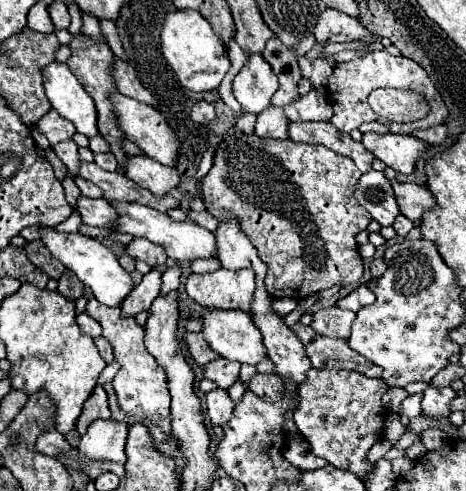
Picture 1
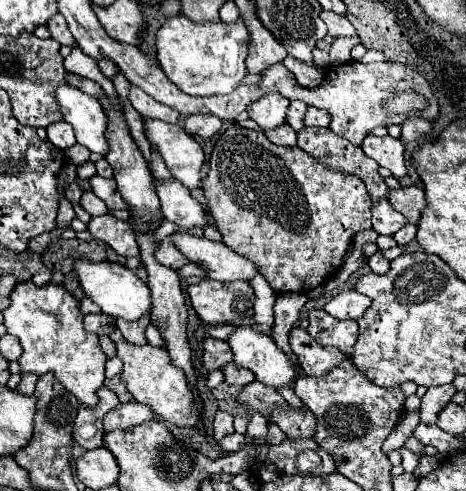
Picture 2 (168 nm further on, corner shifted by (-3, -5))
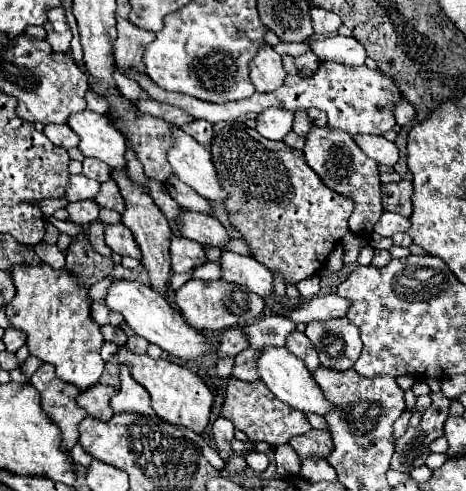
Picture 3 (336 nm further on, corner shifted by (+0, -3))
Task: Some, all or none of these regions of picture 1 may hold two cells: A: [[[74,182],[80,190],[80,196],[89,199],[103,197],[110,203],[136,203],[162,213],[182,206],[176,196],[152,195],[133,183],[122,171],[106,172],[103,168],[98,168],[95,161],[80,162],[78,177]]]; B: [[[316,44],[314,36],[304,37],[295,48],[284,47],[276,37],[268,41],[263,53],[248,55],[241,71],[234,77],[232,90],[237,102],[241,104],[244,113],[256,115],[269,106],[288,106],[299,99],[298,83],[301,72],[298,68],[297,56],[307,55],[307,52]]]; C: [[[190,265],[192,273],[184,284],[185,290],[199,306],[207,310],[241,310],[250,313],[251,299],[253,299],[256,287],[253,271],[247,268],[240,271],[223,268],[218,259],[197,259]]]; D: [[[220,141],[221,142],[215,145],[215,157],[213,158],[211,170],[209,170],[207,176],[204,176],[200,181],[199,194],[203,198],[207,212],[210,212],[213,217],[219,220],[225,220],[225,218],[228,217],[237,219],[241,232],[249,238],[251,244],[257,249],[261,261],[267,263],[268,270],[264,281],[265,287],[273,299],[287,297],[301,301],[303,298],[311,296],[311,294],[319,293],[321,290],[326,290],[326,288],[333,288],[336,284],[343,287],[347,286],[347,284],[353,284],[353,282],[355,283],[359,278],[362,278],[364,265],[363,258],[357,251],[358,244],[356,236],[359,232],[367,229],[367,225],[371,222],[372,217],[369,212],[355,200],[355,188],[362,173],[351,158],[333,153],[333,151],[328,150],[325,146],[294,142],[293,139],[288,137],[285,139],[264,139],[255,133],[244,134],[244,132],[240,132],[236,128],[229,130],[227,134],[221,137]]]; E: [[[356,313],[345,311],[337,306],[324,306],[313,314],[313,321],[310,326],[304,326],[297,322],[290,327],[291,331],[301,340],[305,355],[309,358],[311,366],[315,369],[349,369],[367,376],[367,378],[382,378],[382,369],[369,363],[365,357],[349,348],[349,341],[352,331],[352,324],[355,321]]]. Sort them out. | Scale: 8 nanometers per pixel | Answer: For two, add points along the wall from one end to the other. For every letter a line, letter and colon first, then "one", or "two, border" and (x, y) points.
A: two, border (78, 177), (84, 177), (94, 183), (101, 191), (102, 196)
B: two, border (262, 53), (262, 57), (268, 63), (278, 82), (278, 87), (272, 95), (272, 104)
C: two, border (222, 267), (205, 273), (192, 273)
D: one
E: two, border (310, 325), (316, 333), (346, 341)

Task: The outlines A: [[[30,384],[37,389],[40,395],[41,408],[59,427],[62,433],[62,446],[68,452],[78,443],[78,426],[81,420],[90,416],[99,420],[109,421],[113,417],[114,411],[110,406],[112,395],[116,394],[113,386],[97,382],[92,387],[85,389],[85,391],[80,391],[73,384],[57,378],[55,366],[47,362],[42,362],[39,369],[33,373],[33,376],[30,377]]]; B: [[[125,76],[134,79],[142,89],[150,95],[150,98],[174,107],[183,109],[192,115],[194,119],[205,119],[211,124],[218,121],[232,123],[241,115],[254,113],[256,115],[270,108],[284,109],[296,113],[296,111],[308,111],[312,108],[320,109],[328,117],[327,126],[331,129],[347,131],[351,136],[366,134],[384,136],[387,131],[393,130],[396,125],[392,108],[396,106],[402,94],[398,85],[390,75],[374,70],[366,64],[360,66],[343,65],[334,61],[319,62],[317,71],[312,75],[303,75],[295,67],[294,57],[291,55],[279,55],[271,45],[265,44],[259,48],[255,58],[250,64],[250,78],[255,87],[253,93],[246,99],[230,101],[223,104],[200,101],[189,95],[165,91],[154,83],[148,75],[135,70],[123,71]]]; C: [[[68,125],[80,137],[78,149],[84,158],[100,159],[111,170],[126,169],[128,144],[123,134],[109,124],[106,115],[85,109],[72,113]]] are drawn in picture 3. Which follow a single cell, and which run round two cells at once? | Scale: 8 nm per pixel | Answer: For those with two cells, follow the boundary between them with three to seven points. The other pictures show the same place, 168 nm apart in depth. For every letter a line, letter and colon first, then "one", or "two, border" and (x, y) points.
A: two, border (80, 391), (75, 397), (75, 401), (88, 415)
B: two, border (282, 57), (281, 61), (285, 72), (283, 82), (268, 92), (256, 92)
C: one

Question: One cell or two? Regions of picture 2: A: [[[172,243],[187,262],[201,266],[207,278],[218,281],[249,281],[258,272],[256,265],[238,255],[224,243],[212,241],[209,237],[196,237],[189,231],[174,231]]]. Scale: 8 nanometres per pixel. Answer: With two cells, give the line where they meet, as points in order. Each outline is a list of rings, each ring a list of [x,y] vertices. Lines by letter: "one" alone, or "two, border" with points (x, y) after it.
A: one

